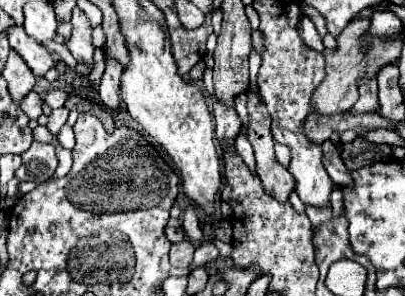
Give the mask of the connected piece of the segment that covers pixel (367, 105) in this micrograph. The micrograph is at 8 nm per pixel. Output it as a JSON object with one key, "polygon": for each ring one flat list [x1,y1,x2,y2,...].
{"polygon":[[375,77,369,81,359,81,357,89,359,89,359,99,353,105,351,113,353,115,355,113,377,113,379,103,377,103,377,81,375,81]]}

